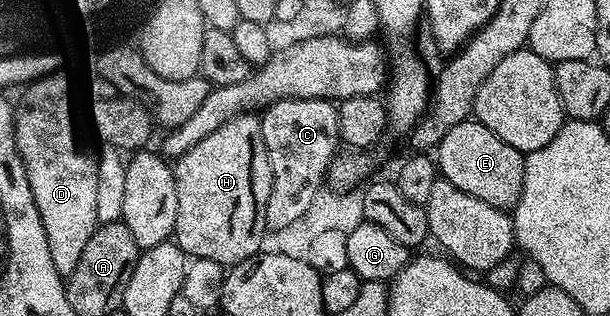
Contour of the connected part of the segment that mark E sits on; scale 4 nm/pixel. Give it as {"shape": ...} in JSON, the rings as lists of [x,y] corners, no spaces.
{"shape":[[[470,118],[459,122],[459,126],[451,126],[435,149],[435,159],[440,175],[459,186],[459,190],[496,208],[517,207],[523,190],[525,156],[515,146],[507,146],[503,138],[491,134],[478,120]]]}

